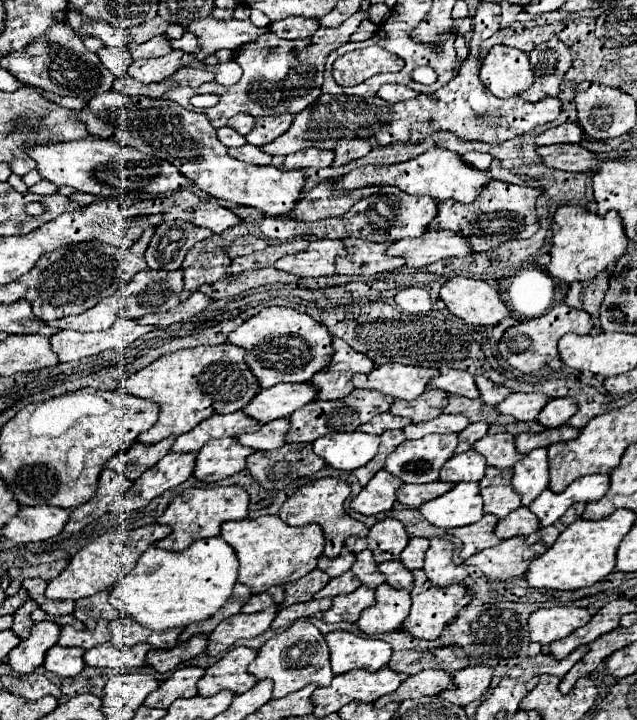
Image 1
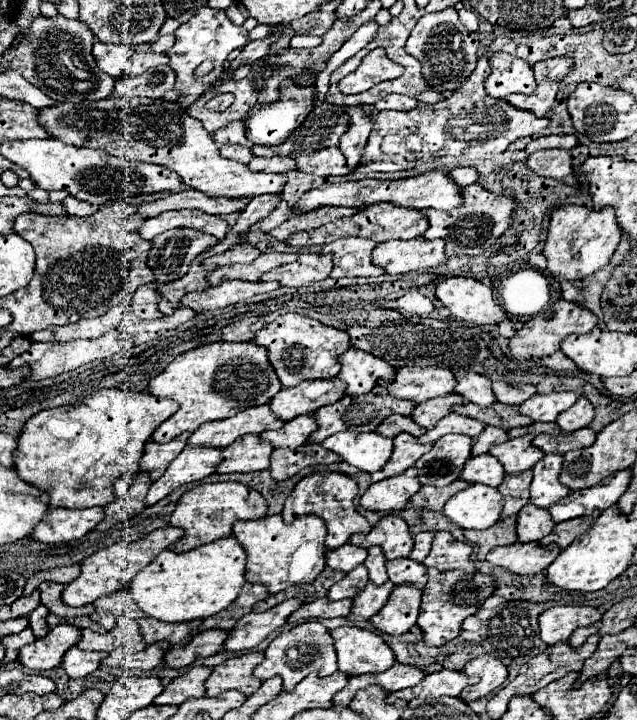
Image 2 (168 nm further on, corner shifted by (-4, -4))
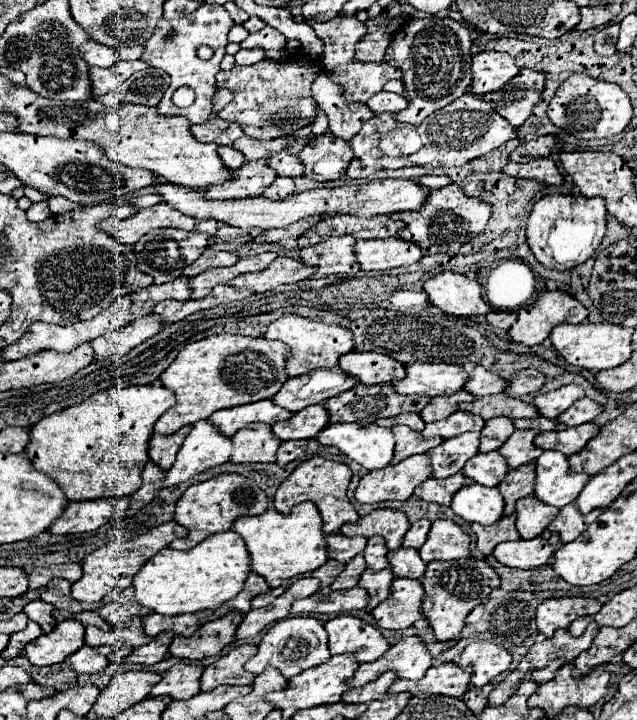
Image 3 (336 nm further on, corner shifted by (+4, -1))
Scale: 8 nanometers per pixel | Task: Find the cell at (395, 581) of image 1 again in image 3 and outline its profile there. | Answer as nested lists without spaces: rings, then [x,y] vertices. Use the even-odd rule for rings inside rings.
[[[396,549],[388,553],[388,563],[390,569],[396,577],[410,577],[410,579],[420,579],[424,575],[426,563],[420,559],[418,549]]]

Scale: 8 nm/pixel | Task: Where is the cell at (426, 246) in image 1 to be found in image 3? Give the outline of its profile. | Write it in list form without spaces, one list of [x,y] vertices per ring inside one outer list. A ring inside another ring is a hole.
[[[402,239],[356,241],[356,259],[362,271],[386,271],[400,265],[412,265],[422,259],[418,245]]]

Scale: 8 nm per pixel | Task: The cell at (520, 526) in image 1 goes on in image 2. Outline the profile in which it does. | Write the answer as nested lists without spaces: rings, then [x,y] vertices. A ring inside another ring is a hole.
[[[526,504],[518,514],[518,542],[538,542],[554,530],[554,520],[548,510]]]

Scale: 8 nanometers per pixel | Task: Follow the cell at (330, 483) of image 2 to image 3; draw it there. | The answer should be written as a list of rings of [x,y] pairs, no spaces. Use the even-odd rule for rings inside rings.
[[[316,455],[316,457],[308,459],[308,461],[302,461],[292,471],[292,475],[278,487],[276,497],[274,497],[274,507],[280,513],[288,515],[292,511],[292,505],[298,505],[302,501],[312,501],[318,507],[320,515],[322,515],[324,533],[326,535],[328,533],[338,533],[344,523],[356,523],[358,521],[358,513],[356,513],[356,509],[352,507],[352,503],[346,497],[350,477],[352,477],[352,473],[350,473],[350,469],[346,465]]]

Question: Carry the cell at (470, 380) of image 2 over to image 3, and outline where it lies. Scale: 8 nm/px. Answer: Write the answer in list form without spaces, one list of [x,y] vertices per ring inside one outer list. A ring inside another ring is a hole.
[[[476,365],[470,373],[470,379],[464,385],[464,391],[472,393],[474,397],[486,397],[486,395],[498,395],[506,389],[506,379],[486,371],[482,365]]]

